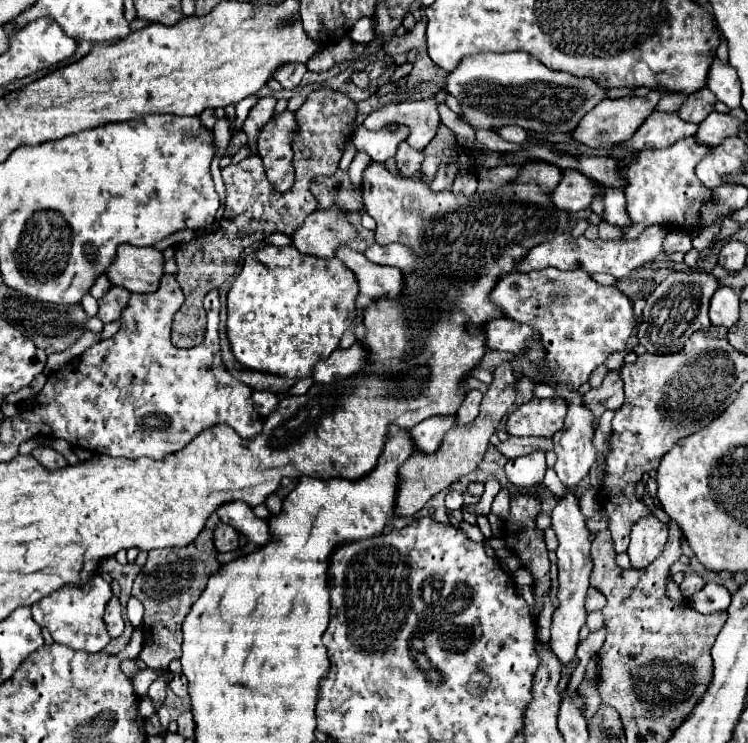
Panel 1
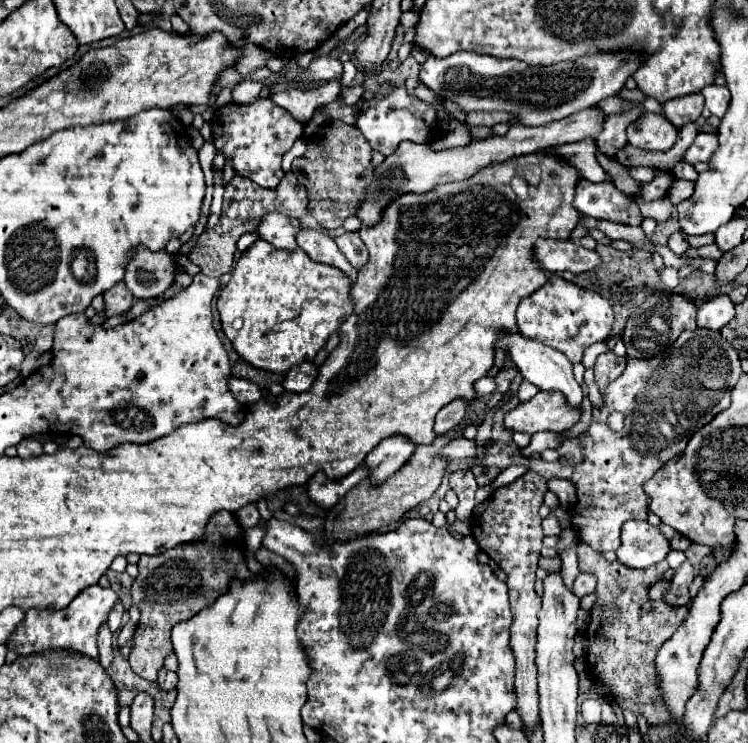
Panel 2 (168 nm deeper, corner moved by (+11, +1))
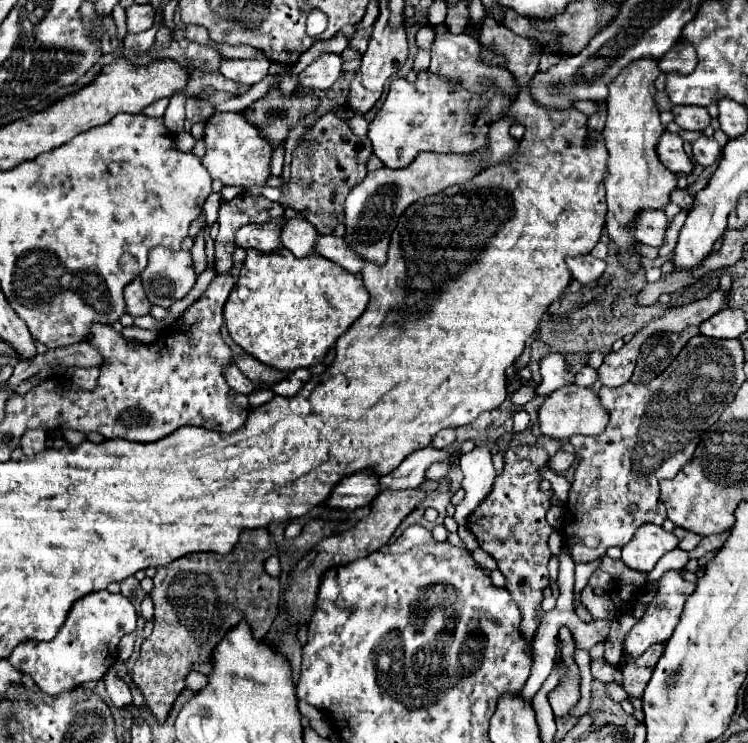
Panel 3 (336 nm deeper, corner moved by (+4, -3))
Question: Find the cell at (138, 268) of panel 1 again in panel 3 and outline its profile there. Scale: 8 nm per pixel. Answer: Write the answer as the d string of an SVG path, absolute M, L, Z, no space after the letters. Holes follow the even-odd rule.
M161 246L153 248L149 252L149 264L141 272L141 280L149 302L169 308L175 300L183 300L195 286L197 274L191 254L185 250L173 252Z

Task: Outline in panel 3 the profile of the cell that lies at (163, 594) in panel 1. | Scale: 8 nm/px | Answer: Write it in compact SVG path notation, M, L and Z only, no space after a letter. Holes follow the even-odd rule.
M259 528L259 530L245 532L241 546L227 556L201 552L193 556L183 556L167 566L157 568L157 574L153 578L155 586L151 590L151 598L155 602L155 626L151 636L143 640L139 660L135 662L133 674L131 674L135 678L135 684L143 692L145 700L149 700L149 710L157 724L163 724L167 720L173 708L173 702L187 686L185 678L193 670L193 664L211 662L213 650L233 626L237 626L241 620L247 620L251 626L251 632L255 634L255 640L263 640L263 636L267 634L267 630L271 628L277 616L277 604L279 604L279 592L281 592L279 580L269 576L263 568L265 560L273 554L277 554L277 544L271 540L267 528Z

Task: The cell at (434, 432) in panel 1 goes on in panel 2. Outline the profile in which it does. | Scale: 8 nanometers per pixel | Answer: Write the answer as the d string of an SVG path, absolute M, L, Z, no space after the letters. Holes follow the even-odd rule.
M402 434L384 438L364 460L364 464L370 468L372 484L380 484L388 476L392 476L392 472L402 468L414 450L416 444Z

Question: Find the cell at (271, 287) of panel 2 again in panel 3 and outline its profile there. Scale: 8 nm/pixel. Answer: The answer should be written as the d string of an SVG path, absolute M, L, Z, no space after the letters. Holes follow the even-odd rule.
M287 248L273 254L247 250L239 280L225 304L225 326L247 354L291 372L319 364L335 340L365 312L367 302L363 282L319 254L295 258Z

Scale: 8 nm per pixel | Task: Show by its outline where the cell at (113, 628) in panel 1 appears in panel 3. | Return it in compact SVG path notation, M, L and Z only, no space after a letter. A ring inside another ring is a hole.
M113 668L107 672L107 676L103 678L103 682L105 682L107 694L109 694L109 698L111 698L111 702L113 702L113 706L115 706L115 708L123 710L123 708L127 708L127 706L131 706L131 704L133 704L129 686L127 686L123 680L119 680L119 678L117 678L117 674L115 674L115 670L113 670Z

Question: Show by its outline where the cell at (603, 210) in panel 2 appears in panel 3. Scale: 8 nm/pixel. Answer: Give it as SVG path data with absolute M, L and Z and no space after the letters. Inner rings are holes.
M645 210L645 212L639 214L637 226L631 228L631 232L635 234L635 238L639 242L649 244L653 248L661 248L667 226L669 226L669 220L667 220L663 210L655 210L655 212Z

